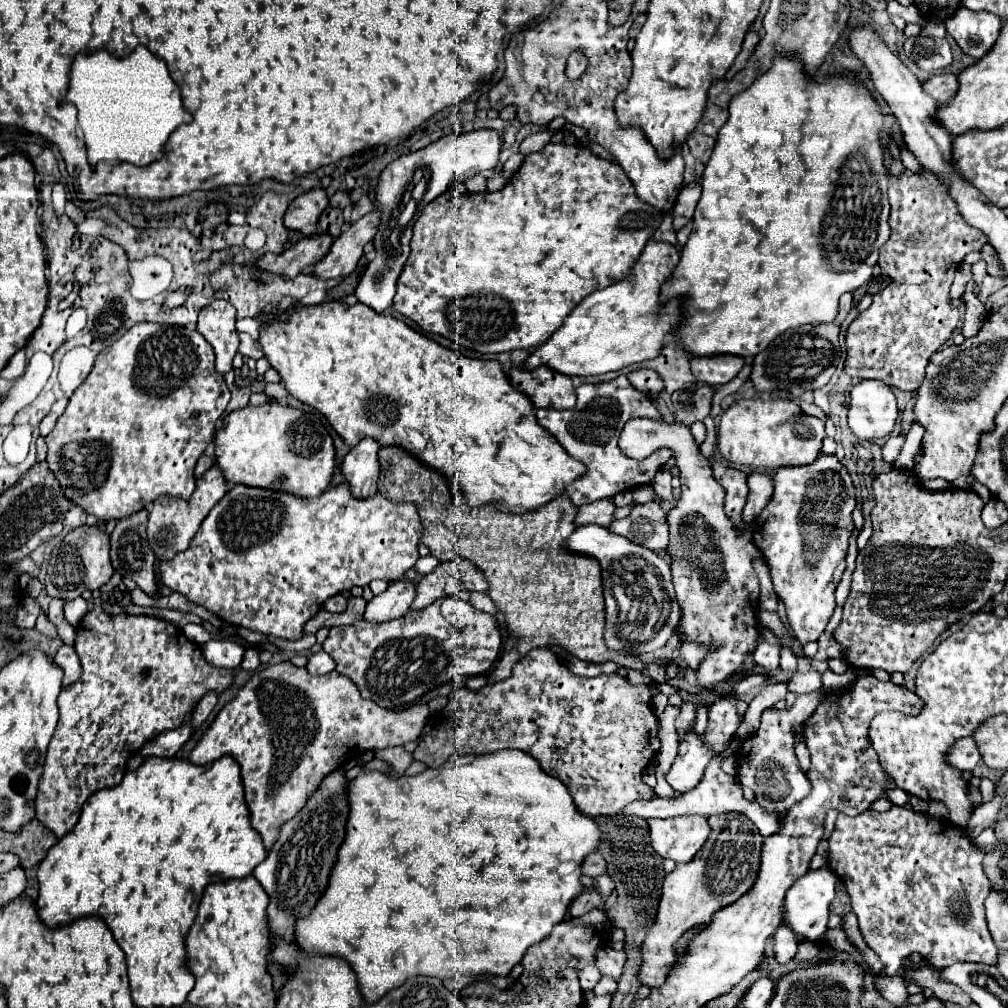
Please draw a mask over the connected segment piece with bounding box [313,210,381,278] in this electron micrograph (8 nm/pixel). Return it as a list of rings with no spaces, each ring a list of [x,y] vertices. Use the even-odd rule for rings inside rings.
[[[371,210],[369,214],[359,218],[357,224],[349,224],[349,228],[333,242],[329,254],[321,262],[317,262],[313,274],[319,274],[321,278],[337,278],[351,274],[363,254],[363,246],[367,242],[373,242],[379,222],[381,210]]]

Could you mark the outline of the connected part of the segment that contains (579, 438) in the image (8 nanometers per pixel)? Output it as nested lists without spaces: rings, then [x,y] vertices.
[[[617,376],[615,380],[609,382],[599,382],[599,384],[581,384],[577,388],[577,406],[575,410],[547,410],[539,408],[537,412],[537,422],[557,438],[557,442],[569,452],[571,458],[579,460],[585,464],[587,472],[573,480],[571,484],[565,486],[565,496],[573,500],[573,504],[583,506],[589,502],[595,502],[599,498],[609,498],[615,496],[623,490],[641,486],[641,484],[651,484],[653,476],[657,470],[671,458],[669,448],[659,448],[645,460],[633,460],[625,456],[619,446],[617,438],[623,430],[623,424],[631,418],[655,418],[663,420],[661,412],[655,408],[653,400],[645,394],[639,392],[627,376]]]

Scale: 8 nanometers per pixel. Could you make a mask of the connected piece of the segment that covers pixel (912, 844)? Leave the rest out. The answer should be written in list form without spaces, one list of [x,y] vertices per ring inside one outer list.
[[[893,806],[891,810],[887,812],[875,812],[875,810],[865,810],[863,814],[851,818],[851,816],[845,816],[845,814],[839,814],[837,816],[837,822],[835,822],[835,828],[831,832],[831,838],[829,838],[829,856],[827,856],[827,862],[831,866],[831,870],[841,876],[841,880],[845,882],[845,888],[851,896],[851,906],[853,906],[853,912],[855,916],[859,918],[859,930],[863,934],[863,940],[867,942],[867,946],[881,958],[883,962],[883,976],[893,976],[897,974],[897,970],[903,966],[903,960],[913,954],[913,952],[919,952],[931,966],[935,968],[945,968],[953,962],[983,962],[983,964],[991,964],[991,966],[997,966],[997,946],[993,944],[991,940],[991,934],[987,930],[987,920],[985,920],[985,898],[989,896],[991,892],[991,886],[989,886],[989,880],[983,872],[983,856],[985,856],[985,850],[983,848],[977,848],[973,846],[971,838],[967,836],[965,830],[955,830],[955,826],[949,822],[949,820],[939,820],[939,818],[933,818],[929,814],[921,814],[921,812],[915,812],[907,806]]]

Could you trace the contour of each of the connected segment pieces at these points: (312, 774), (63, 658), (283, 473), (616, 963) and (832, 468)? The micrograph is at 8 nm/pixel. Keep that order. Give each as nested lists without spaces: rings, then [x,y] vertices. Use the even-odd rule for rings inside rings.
[[[281,662],[265,666],[237,692],[237,696],[223,706],[209,730],[201,736],[199,744],[193,748],[189,760],[193,764],[207,764],[223,754],[233,756],[241,766],[241,776],[245,784],[245,800],[251,812],[251,826],[261,834],[265,848],[273,846],[277,840],[277,830],[281,822],[287,822],[301,810],[305,798],[317,788],[317,782],[345,764],[355,752],[379,750],[389,746],[405,746],[411,740],[417,740],[425,722],[429,718],[427,704],[411,704],[401,712],[385,710],[375,702],[363,700],[355,682],[339,674],[337,670],[325,676],[313,676],[307,668],[297,668],[291,662]]]
[[[63,644],[63,646],[57,650],[57,654],[55,654],[53,660],[57,662],[57,666],[61,666],[61,668],[65,670],[63,686],[69,686],[69,684],[77,682],[77,678],[81,676],[81,662],[79,662],[79,656],[77,656],[77,652],[75,652],[73,646]]]
[[[273,400],[261,406],[249,404],[227,414],[215,434],[217,464],[227,482],[285,490],[305,498],[325,492],[335,472],[335,446],[327,428],[305,416],[303,410]],[[301,420],[305,422],[299,424]]]
[[[607,946],[597,952],[597,968],[601,970],[603,976],[609,976],[613,980],[621,978],[625,962],[627,962],[627,954],[623,950],[613,950]]]
[[[819,454],[817,460],[807,466],[777,468],[771,474],[771,478],[773,496],[769,504],[763,508],[763,512],[751,522],[753,544],[759,548],[759,552],[765,558],[765,564],[769,566],[773,588],[777,596],[785,602],[787,618],[795,636],[801,640],[801,644],[807,644],[815,642],[823,634],[835,610],[835,588],[845,572],[849,538],[855,528],[851,518],[851,512],[857,506],[855,486],[847,468],[833,454]]]

